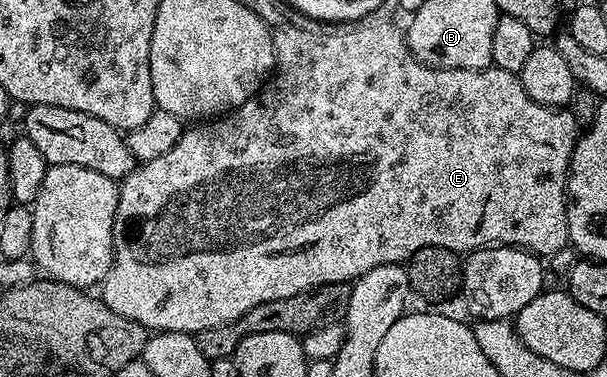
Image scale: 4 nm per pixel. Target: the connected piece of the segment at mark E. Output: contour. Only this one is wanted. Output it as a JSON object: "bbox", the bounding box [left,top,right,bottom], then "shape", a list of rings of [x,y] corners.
{"bbox":[99,20,579,336],"shape":[[[365,20],[360,24],[350,25],[348,28],[329,28],[326,29],[329,30],[326,34],[320,34],[317,30],[300,30],[299,27],[288,26],[288,24],[276,27],[273,30],[275,69],[265,85],[253,97],[248,98],[238,110],[231,110],[220,118],[190,125],[166,155],[138,165],[129,175],[120,179],[117,191],[117,212],[113,221],[113,267],[109,269],[108,276],[99,286],[99,297],[101,301],[107,304],[107,308],[111,308],[111,312],[119,312],[119,316],[127,316],[131,320],[135,320],[150,332],[166,330],[167,332],[196,336],[201,330],[215,328],[216,326],[227,326],[229,323],[239,320],[247,311],[255,308],[255,304],[267,304],[267,300],[279,300],[287,296],[295,296],[299,292],[309,290],[312,286],[322,286],[332,282],[349,284],[367,272],[371,272],[371,268],[376,266],[392,266],[404,263],[415,252],[419,252],[419,248],[438,246],[458,252],[470,252],[481,247],[515,246],[519,249],[528,250],[533,255],[546,256],[545,254],[557,254],[564,246],[570,245],[569,225],[565,211],[567,183],[569,181],[569,161],[579,137],[577,118],[572,114],[572,109],[544,106],[535,100],[531,100],[531,96],[527,96],[518,75],[501,70],[495,65],[488,66],[485,70],[440,70],[434,66],[423,64],[409,51],[409,43],[402,27],[400,30],[399,27],[392,26],[389,22],[373,21],[375,20]]]}

